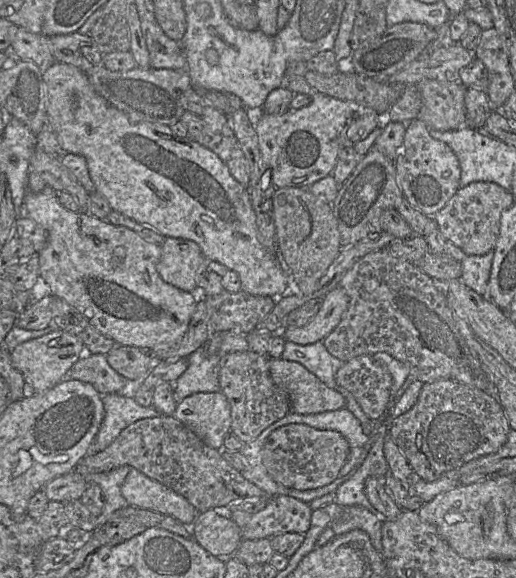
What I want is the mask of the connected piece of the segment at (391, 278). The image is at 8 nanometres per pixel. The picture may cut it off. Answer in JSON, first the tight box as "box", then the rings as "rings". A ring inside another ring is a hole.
{"box":[322,249,496,396],"rings":[[[386,249],[368,253],[347,271],[338,284],[348,295],[349,304],[340,323],[322,340],[325,348],[342,362],[361,355],[372,356],[385,352],[411,368],[442,368],[446,371],[446,378],[496,396],[494,384],[483,371],[480,362],[472,355],[455,324],[443,283],[428,276],[414,263],[392,256]]]}

